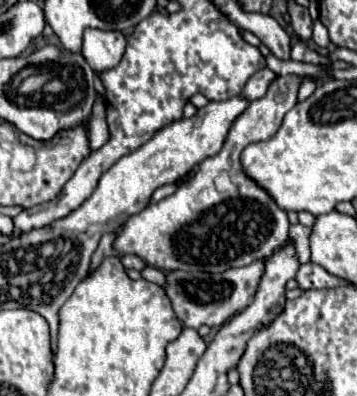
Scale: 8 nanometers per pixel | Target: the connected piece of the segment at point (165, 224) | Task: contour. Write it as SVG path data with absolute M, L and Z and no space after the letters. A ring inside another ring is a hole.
M297 74L277 76L269 84L267 94L259 100L253 100L245 108L245 112L235 118L221 150L215 156L209 156L207 160L203 160L199 164L199 170L195 172L195 176L187 184L179 186L175 194L159 200L157 204L149 204L143 212L131 216L123 224L123 228L119 230L119 234L115 236L115 242L113 242L117 256L121 258L125 254L135 254L135 256L143 258L149 266L155 266L155 268L167 270L167 272L171 272L171 270L185 270L185 272L205 270L209 274L225 272L229 268L247 266L253 260L261 260L261 258L271 256L271 252L287 240L289 220L287 220L287 214L271 200L271 196L267 196L267 192L263 192L263 188L259 188L251 178L243 176L243 170L239 168L239 156L247 144L269 140L279 130L283 116L297 104L297 90L303 80L305 80L305 76L297 76ZM219 176L229 176L229 182L233 186L229 190L217 190L215 182Z

